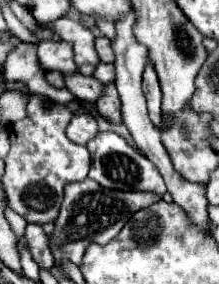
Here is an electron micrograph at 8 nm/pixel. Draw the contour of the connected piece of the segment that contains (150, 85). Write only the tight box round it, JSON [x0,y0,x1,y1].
[143,64,161,126]

